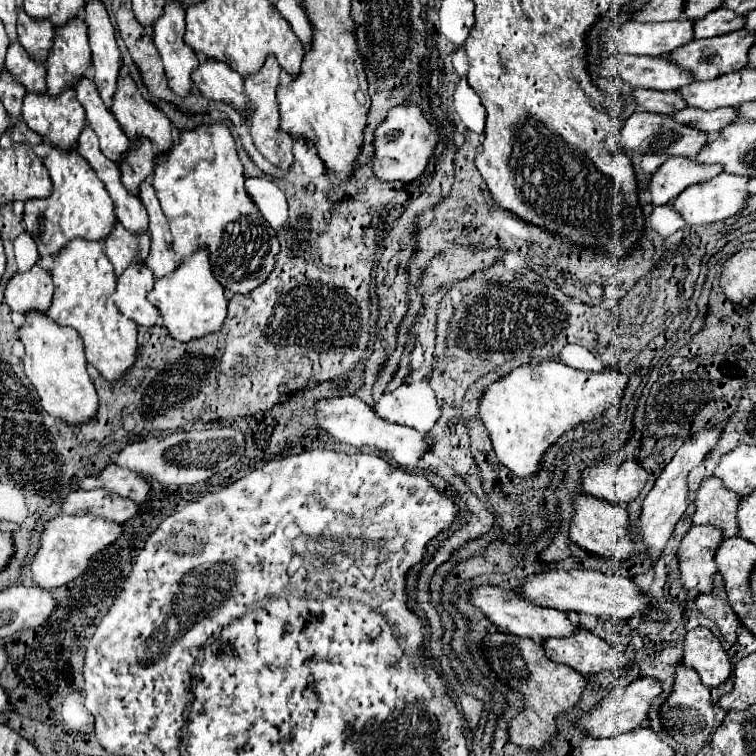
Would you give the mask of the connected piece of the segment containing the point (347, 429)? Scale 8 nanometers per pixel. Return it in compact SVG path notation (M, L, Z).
M350 395L334 397L330 401L318 401L318 425L340 443L352 445L364 453L378 453L404 469L416 469L420 459L430 451L430 445L422 433L378 417L368 403Z

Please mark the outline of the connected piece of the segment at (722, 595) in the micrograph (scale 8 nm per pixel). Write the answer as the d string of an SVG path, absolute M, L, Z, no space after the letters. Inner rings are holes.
M720 573L714 577L714 591L698 595L696 607L700 609L700 613L704 617L712 619L718 625L718 629L722 631L722 635L728 643L732 643L732 645L738 643L740 621L734 615L732 607L728 605L728 597L726 597L726 589L724 589L724 577Z

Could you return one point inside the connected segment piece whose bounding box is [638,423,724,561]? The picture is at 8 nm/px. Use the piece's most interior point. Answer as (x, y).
(666, 503)

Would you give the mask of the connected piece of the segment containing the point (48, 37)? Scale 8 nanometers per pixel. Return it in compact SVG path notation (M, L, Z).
M18 7L18 41L30 55L30 59L46 63L48 53L54 43L54 27L52 25L34 25L22 7Z

